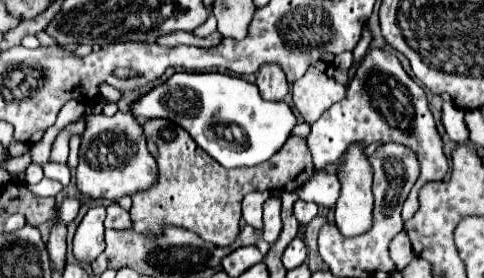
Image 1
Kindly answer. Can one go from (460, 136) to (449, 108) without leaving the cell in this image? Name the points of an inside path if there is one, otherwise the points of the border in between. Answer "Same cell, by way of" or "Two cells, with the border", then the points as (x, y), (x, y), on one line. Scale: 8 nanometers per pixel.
Same cell, by way of (452, 122)

